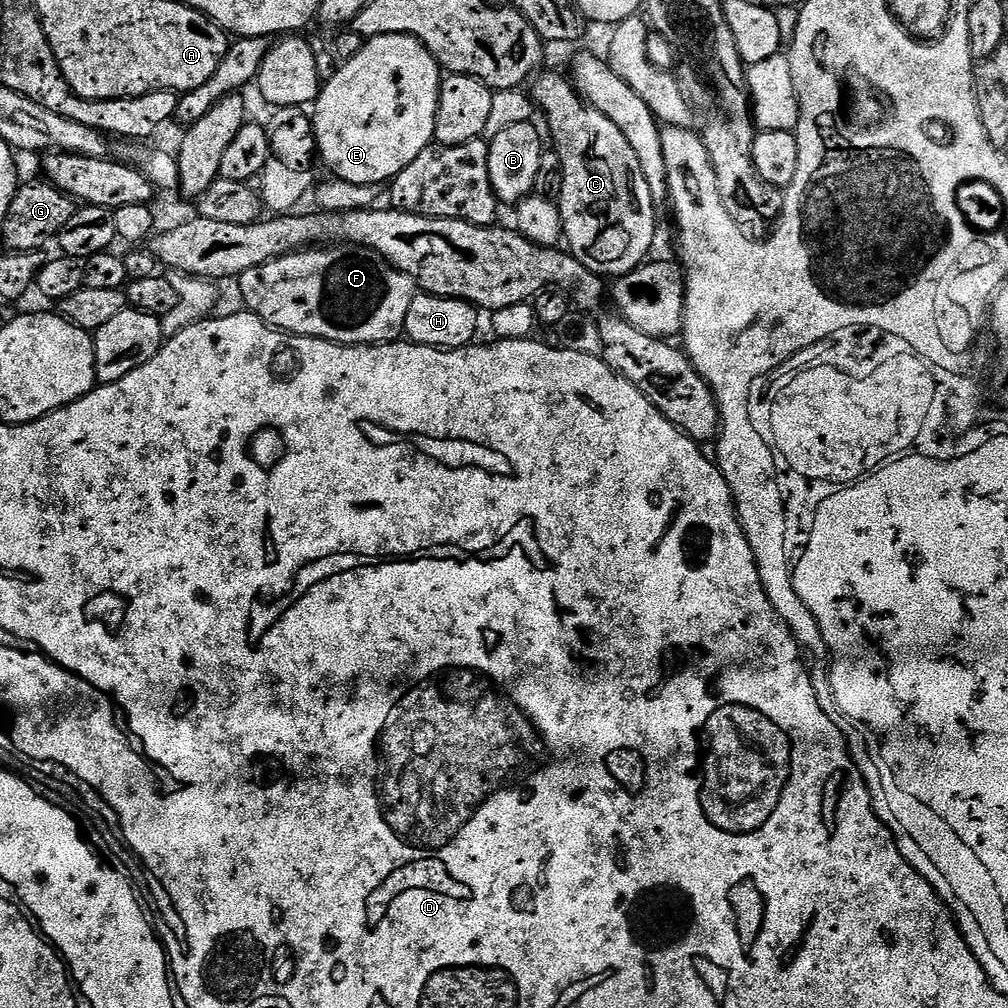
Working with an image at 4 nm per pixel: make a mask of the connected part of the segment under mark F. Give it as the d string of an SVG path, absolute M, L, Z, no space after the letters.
M317 246L307 250L292 252L277 260L266 262L262 266L254 266L238 277L240 296L244 299L243 307L257 316L269 328L278 332L290 332L294 336L312 336L316 340L330 340L334 344L390 344L404 336L406 313L410 310L410 302L418 295L418 289L409 276L402 274L393 264L387 264L377 252L359 246Z

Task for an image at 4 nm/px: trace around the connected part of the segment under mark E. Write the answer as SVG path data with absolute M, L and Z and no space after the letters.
M386 34L365 39L362 50L354 58L343 61L332 80L323 81L320 97L310 119L316 137L319 159L338 180L355 184L387 185L398 173L406 170L422 150L436 139L436 115L440 101L442 69L418 38L406 34Z

